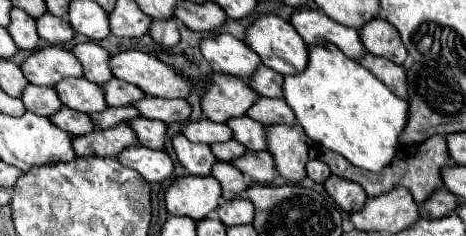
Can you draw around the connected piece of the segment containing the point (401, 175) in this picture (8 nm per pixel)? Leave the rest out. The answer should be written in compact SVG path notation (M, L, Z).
M434 135L426 139L422 145L402 145L394 161L382 171L382 173L366 173L366 169L358 169L346 161L346 157L338 157L338 153L330 153L330 149L324 149L320 159L330 167L330 171L338 177L344 177L348 181L354 181L364 187L368 197L378 197L382 193L388 193L394 187L406 187L412 191L414 201L422 205L436 189L444 187L442 183L442 169L450 167L450 153L446 149L446 137L444 135Z

